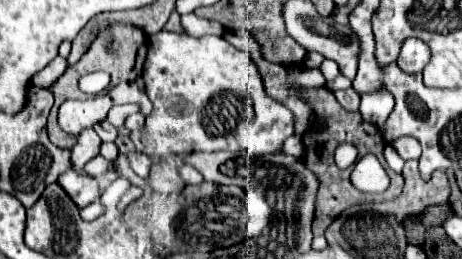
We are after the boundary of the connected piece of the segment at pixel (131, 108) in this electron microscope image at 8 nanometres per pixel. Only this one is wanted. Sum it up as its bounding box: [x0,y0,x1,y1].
[107,104,140,135]

